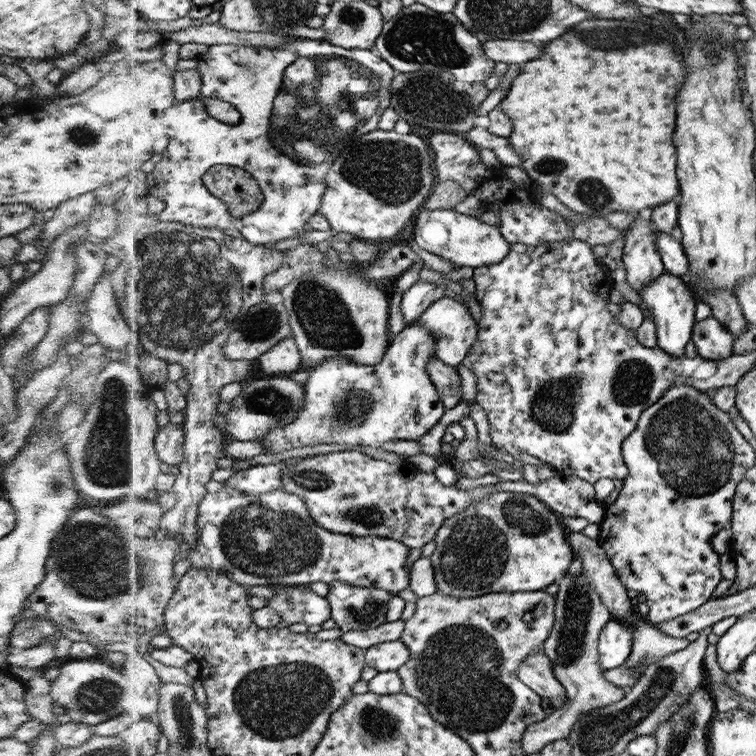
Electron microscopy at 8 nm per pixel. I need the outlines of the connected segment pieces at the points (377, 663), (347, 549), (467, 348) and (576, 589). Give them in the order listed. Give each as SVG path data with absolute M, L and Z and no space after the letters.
M400 640L381 642L367 649L367 664L378 672L397 671L410 660L410 656L408 646Z
M226 485L217 493L206 493L200 507L198 547L188 550L193 567L221 571L244 586L308 586L314 582L348 582L356 586L380 587L389 592L409 588L411 569L406 569L408 547L395 539L359 537L324 528L311 513L307 500L299 494L278 489L266 494L243 493Z
M444 296L433 302L414 323L435 332L437 338L435 358L453 366L456 370L467 354L471 352L472 345L479 336L479 323L462 303L451 297Z
M583 570L577 575L568 572L555 583L558 585L558 592L555 594L555 622L541 650L554 664L555 677L566 688L567 699L561 708L549 714L548 718L527 729L523 737L523 750L528 754L540 752L544 746L555 740L567 739L581 714L616 704L623 700L627 691L608 682L599 662L599 636L604 625L610 621L611 613L608 612L602 596L591 585Z

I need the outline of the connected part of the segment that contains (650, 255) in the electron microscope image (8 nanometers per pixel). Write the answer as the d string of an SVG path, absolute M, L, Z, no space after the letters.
M635 217L633 225L625 231L625 245L623 248L622 262L626 267L626 282L640 294L641 290L648 286L653 280L665 273L663 260L655 247L655 236L660 233L651 227L650 219L642 220Z

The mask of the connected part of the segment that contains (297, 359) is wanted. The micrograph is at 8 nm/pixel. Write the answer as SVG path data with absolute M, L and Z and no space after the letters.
M294 336L280 342L270 352L263 354L258 361L266 374L273 375L280 372L298 372L304 366L304 357Z

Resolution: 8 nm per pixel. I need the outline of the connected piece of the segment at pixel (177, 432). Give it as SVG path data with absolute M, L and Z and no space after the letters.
M168 424L161 427L158 438L156 438L156 451L164 464L180 466L187 457L186 424Z

